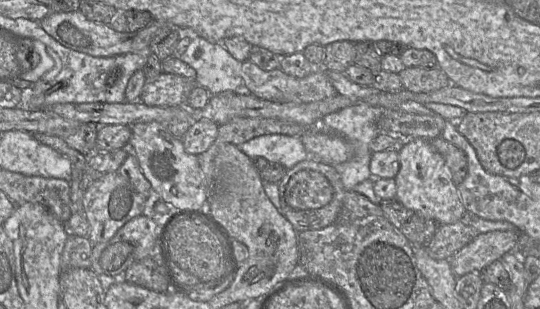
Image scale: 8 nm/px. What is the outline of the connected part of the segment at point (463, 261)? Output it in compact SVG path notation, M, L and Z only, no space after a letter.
M491 231L480 233L450 259L456 277L467 273L480 273L486 266L517 248L520 231Z

